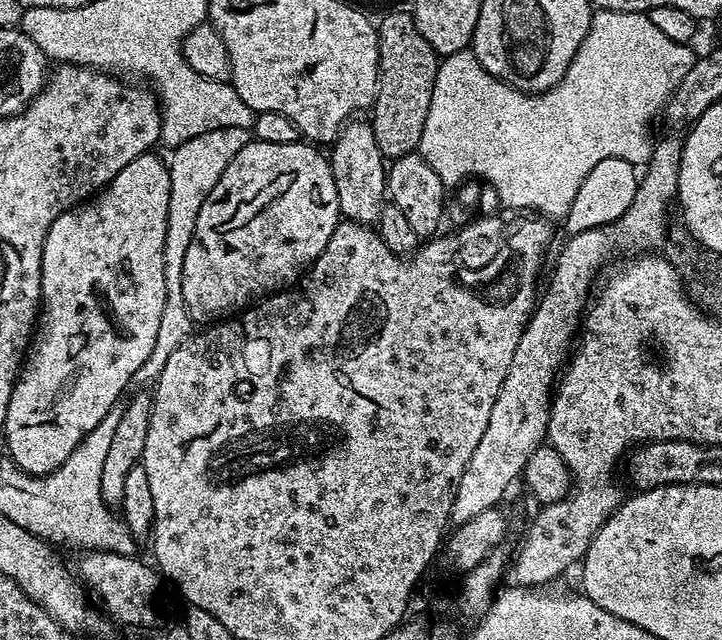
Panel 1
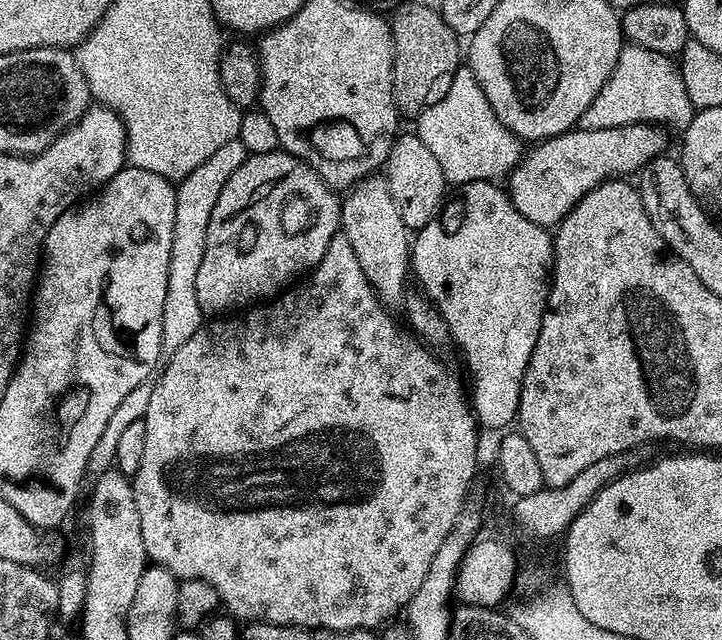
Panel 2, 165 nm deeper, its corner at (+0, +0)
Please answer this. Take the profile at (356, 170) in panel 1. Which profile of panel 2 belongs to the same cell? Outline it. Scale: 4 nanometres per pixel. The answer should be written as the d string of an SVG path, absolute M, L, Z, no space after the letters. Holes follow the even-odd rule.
M383 175L365 176L347 189L340 206L340 227L350 246L354 246L354 258L358 258L358 266L362 266L362 274L366 274L381 304L403 305L404 283L410 280L410 230L402 222L394 198L390 198L390 186Z

